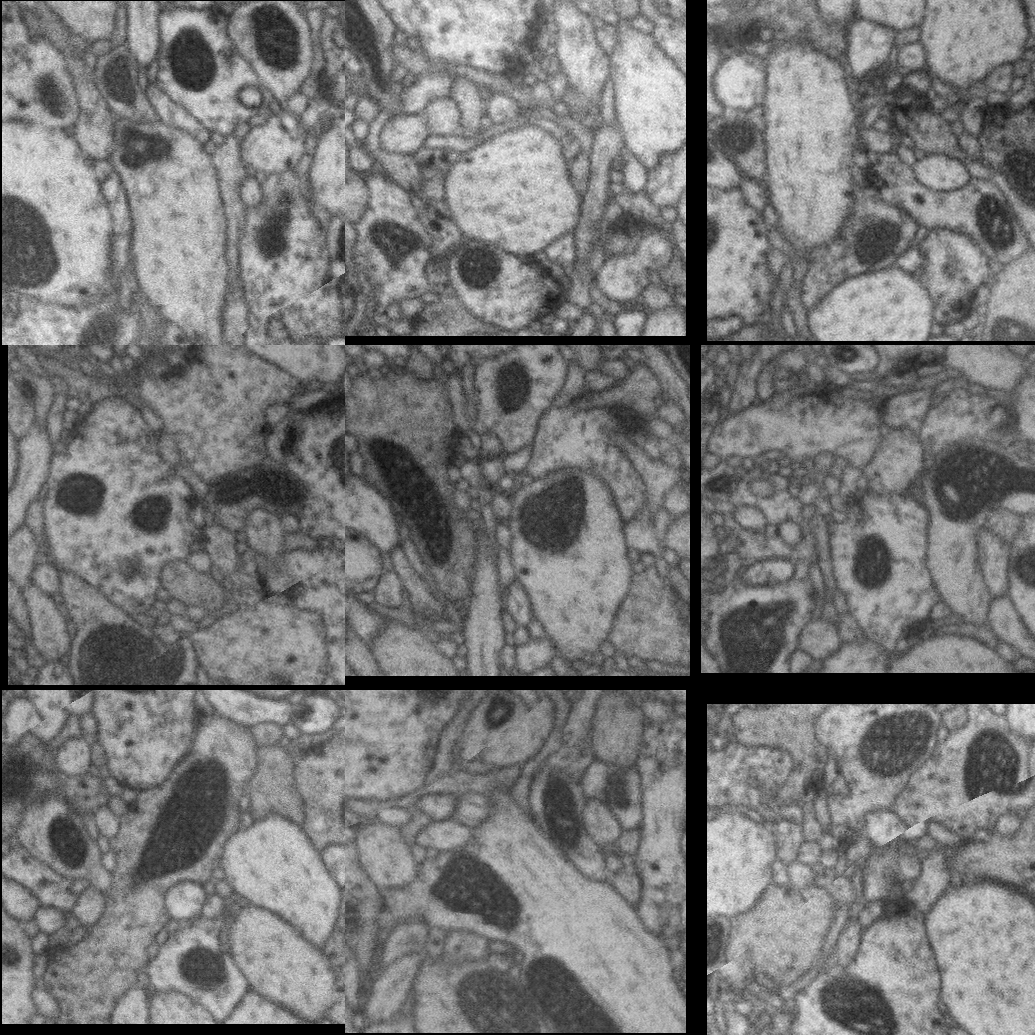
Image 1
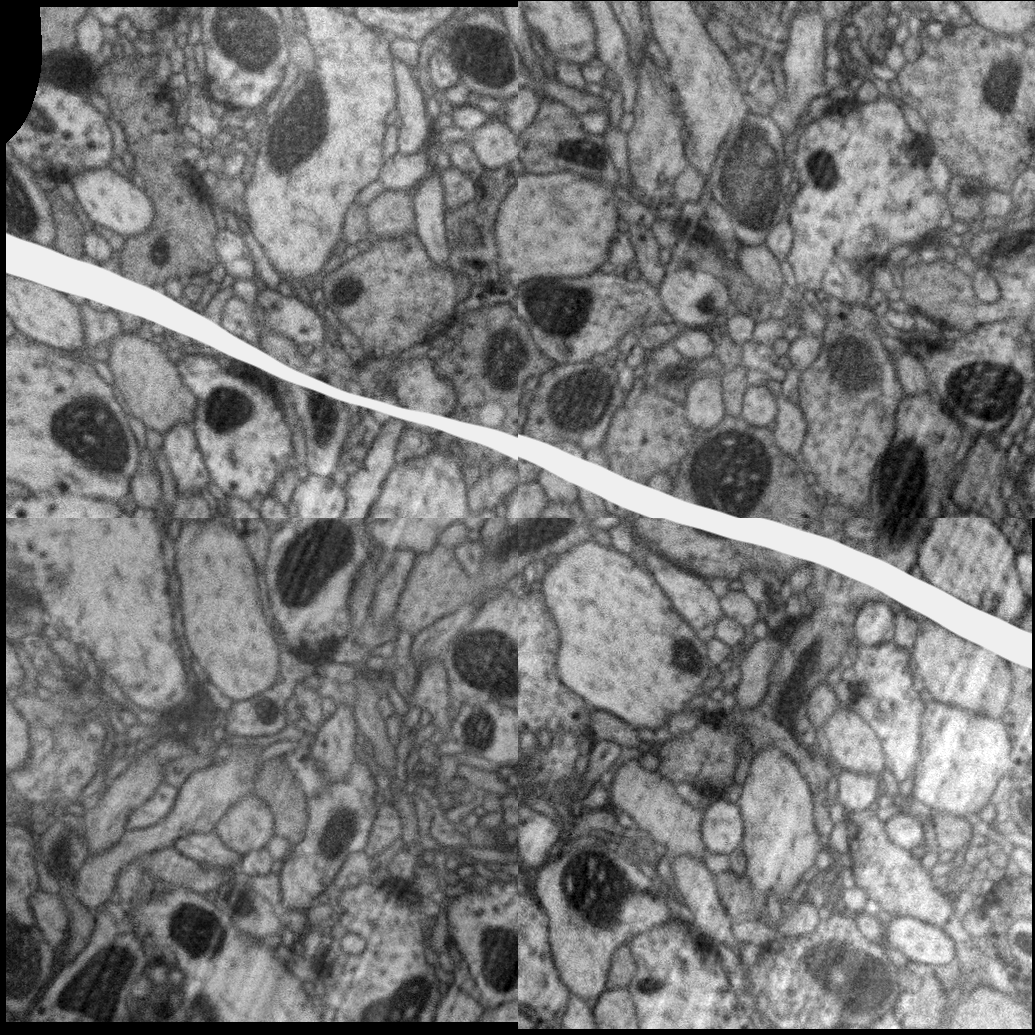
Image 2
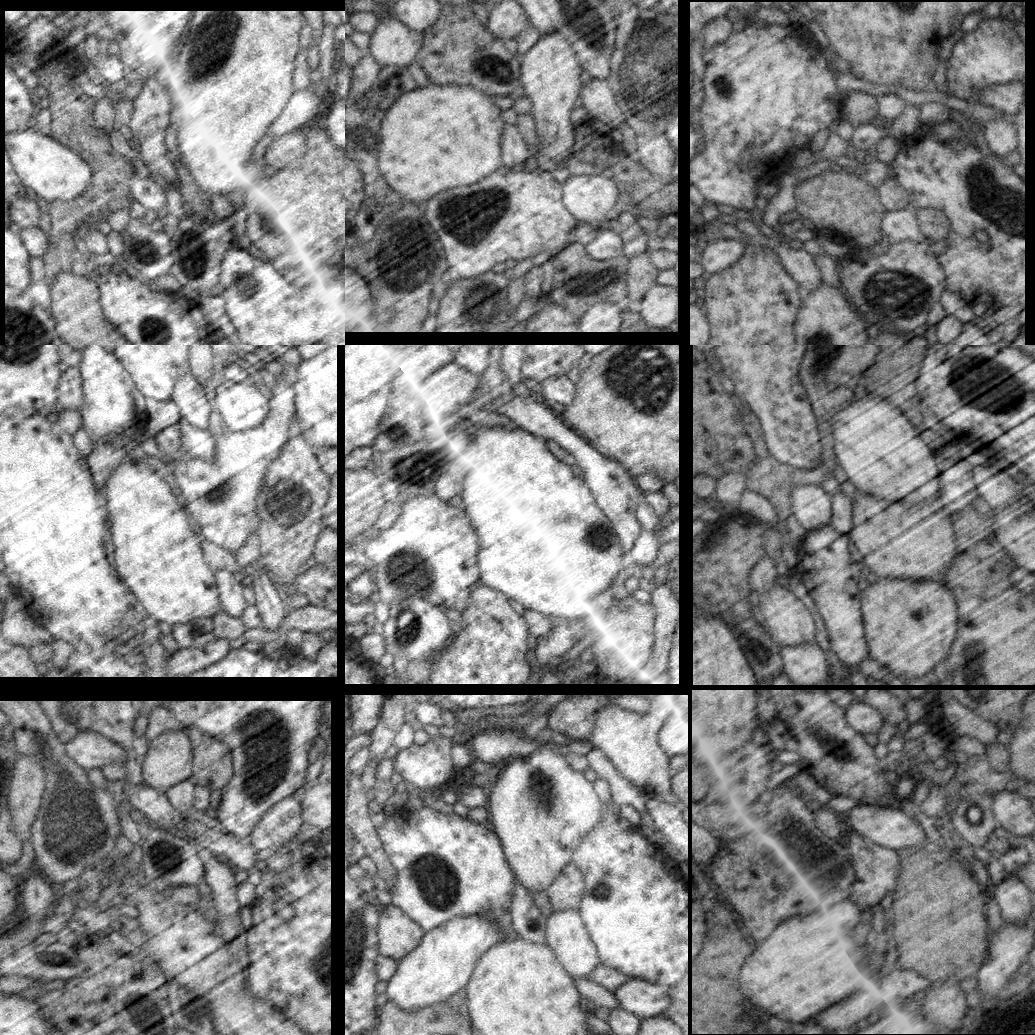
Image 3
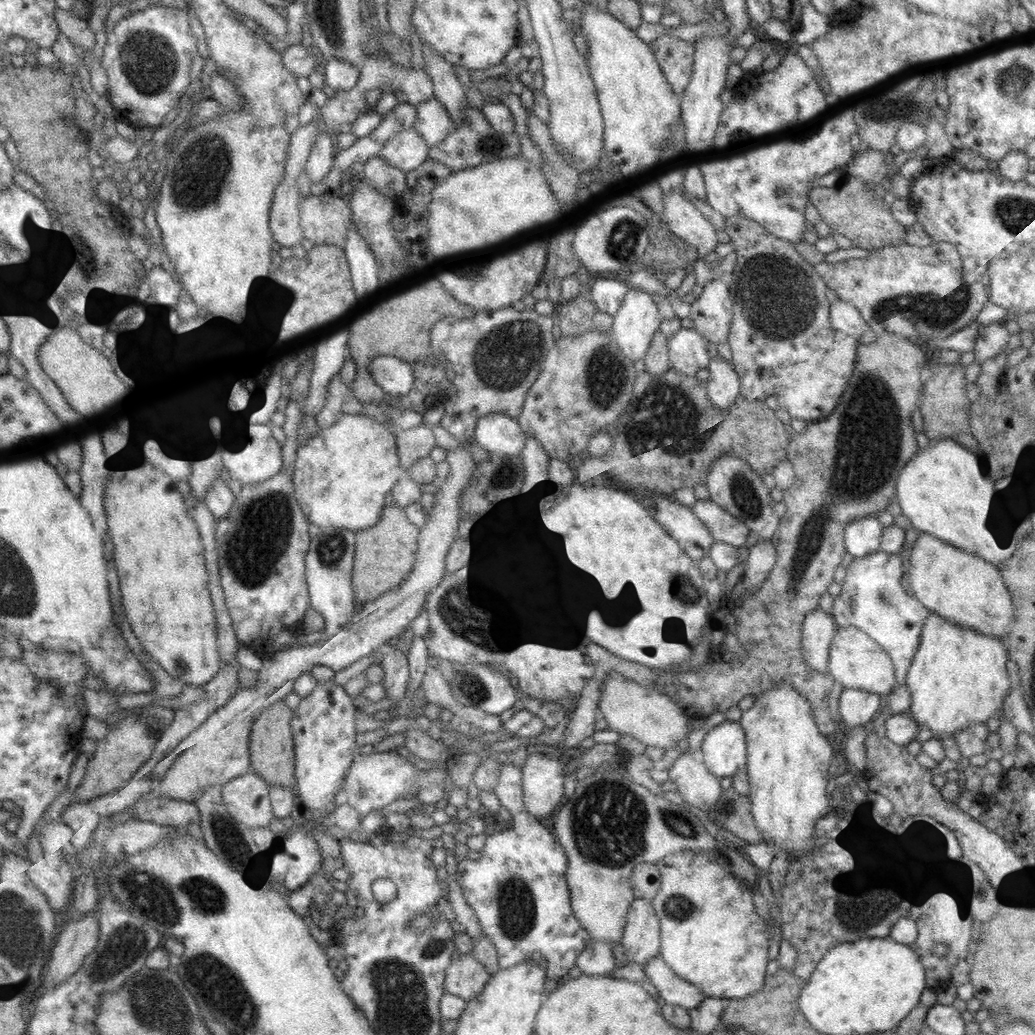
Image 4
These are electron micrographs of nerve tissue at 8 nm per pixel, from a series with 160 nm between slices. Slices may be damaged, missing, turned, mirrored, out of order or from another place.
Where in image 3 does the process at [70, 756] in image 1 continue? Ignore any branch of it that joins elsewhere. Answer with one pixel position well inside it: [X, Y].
[694, 332]

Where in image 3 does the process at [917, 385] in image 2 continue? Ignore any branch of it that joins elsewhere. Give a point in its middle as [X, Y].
[798, 264]

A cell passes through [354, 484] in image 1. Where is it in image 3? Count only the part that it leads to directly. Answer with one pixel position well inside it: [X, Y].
[50, 170]

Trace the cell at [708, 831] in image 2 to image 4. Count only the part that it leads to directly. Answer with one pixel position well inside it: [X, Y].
[723, 750]

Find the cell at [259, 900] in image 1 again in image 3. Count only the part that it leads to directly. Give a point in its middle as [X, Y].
[877, 448]

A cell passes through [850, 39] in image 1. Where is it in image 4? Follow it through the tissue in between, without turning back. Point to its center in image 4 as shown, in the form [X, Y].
[855, 708]

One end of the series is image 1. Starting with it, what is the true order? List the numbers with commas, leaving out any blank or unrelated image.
1, 4, 2, 3

